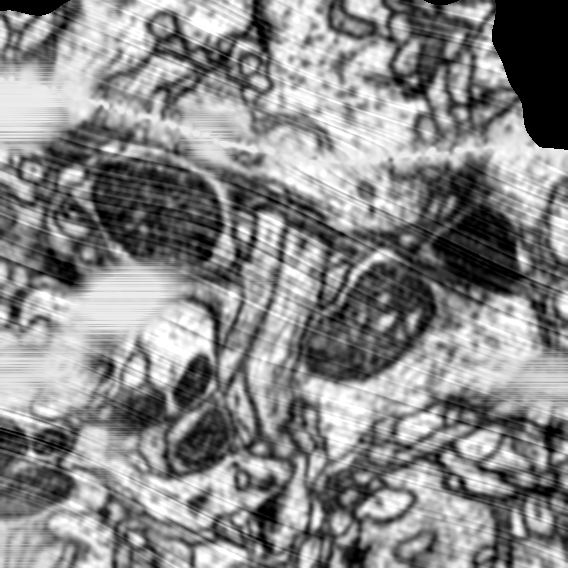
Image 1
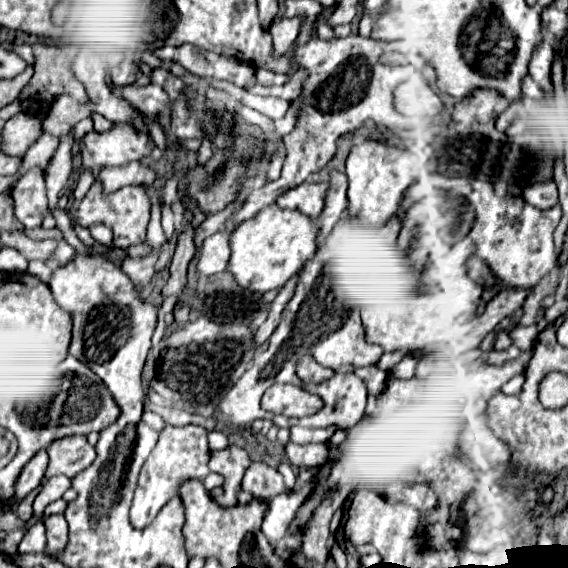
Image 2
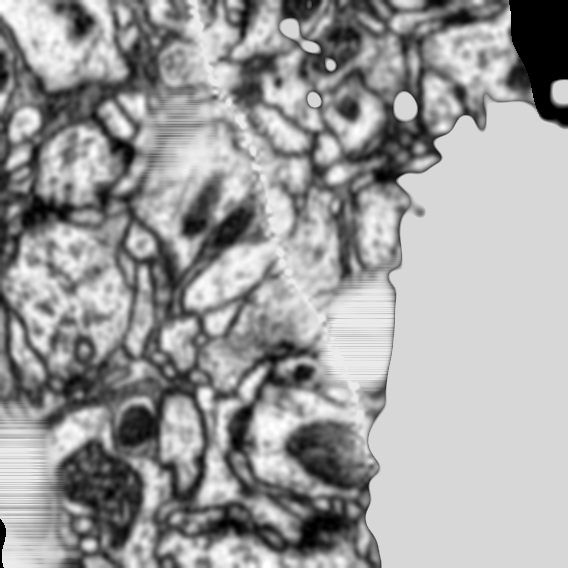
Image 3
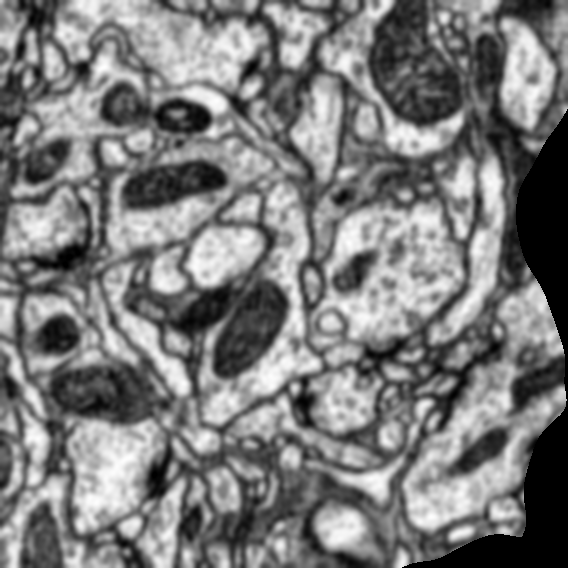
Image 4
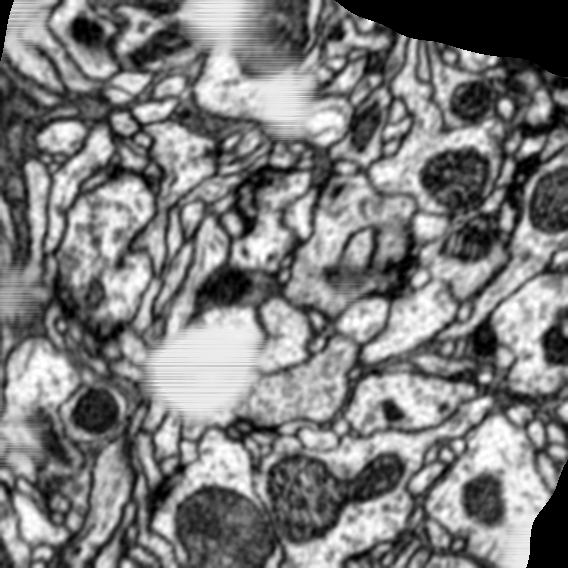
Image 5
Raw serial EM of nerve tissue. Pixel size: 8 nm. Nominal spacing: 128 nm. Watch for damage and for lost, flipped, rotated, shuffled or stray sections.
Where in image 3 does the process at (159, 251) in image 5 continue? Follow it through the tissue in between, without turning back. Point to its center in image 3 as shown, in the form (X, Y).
(74, 163)

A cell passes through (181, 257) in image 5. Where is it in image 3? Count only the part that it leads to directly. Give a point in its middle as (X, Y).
(141, 324)

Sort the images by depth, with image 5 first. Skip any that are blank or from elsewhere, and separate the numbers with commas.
5, 3, 4, 2, 1

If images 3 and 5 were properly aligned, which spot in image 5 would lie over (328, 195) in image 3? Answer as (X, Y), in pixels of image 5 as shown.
(362, 361)

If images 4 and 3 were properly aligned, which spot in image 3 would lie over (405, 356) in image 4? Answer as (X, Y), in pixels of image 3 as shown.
(23, 211)

